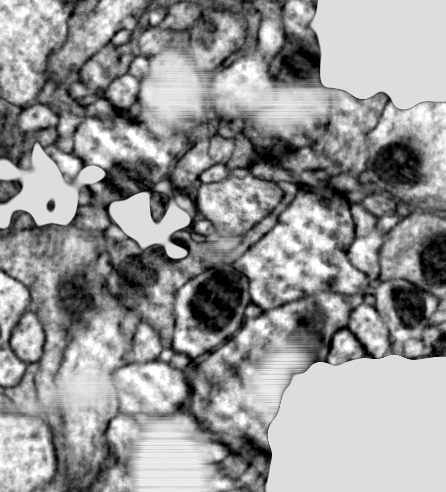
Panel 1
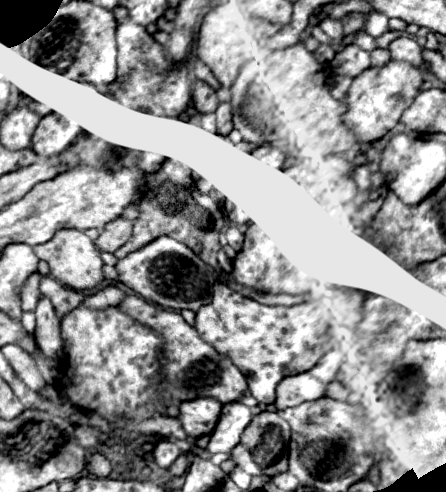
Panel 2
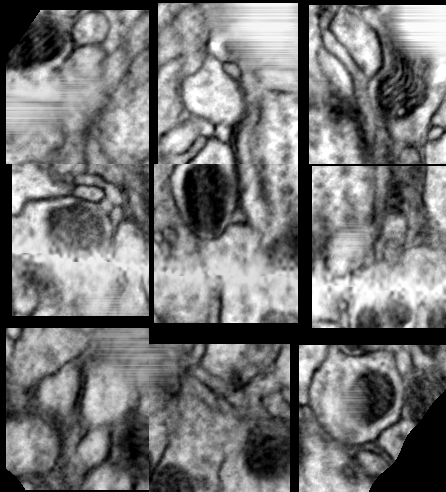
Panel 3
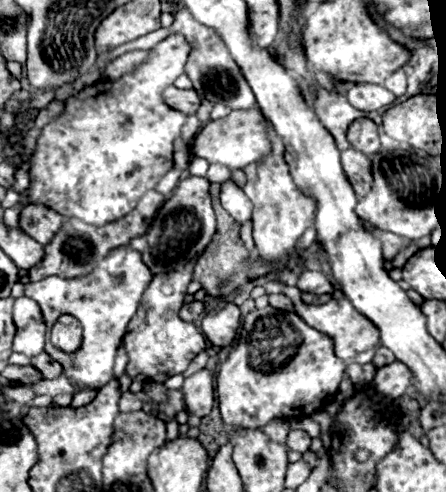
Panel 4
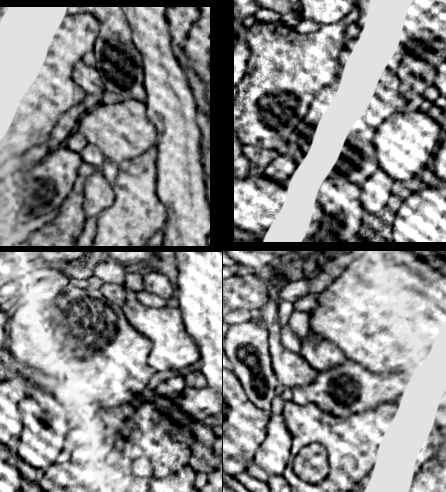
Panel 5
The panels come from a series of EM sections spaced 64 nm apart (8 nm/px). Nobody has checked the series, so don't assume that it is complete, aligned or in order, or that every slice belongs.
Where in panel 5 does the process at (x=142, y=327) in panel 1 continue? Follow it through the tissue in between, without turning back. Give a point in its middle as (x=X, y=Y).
(x=98, y=196)

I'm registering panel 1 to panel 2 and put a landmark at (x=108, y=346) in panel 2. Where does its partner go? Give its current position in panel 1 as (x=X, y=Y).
(x=243, y=401)

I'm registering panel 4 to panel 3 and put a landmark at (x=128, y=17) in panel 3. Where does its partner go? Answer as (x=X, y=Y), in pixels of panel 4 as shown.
(x=337, y=106)

